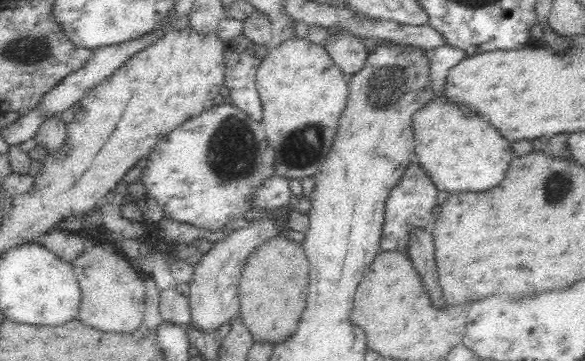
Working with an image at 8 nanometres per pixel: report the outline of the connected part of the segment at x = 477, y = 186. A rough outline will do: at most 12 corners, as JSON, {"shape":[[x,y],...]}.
{"shape":[[440,96],[416,111],[414,161],[438,191],[504,180],[511,143]]}

